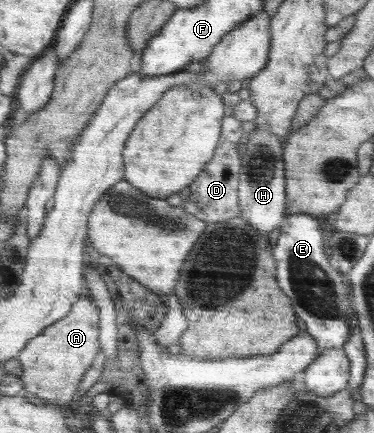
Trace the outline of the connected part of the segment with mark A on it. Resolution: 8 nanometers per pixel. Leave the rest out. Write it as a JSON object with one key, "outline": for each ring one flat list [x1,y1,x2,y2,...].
{"outline":[[88,293,83,294,69,315,37,336,19,356,26,392,57,405,68,405,76,400,81,395,83,379,102,349,101,323,98,305]]}

